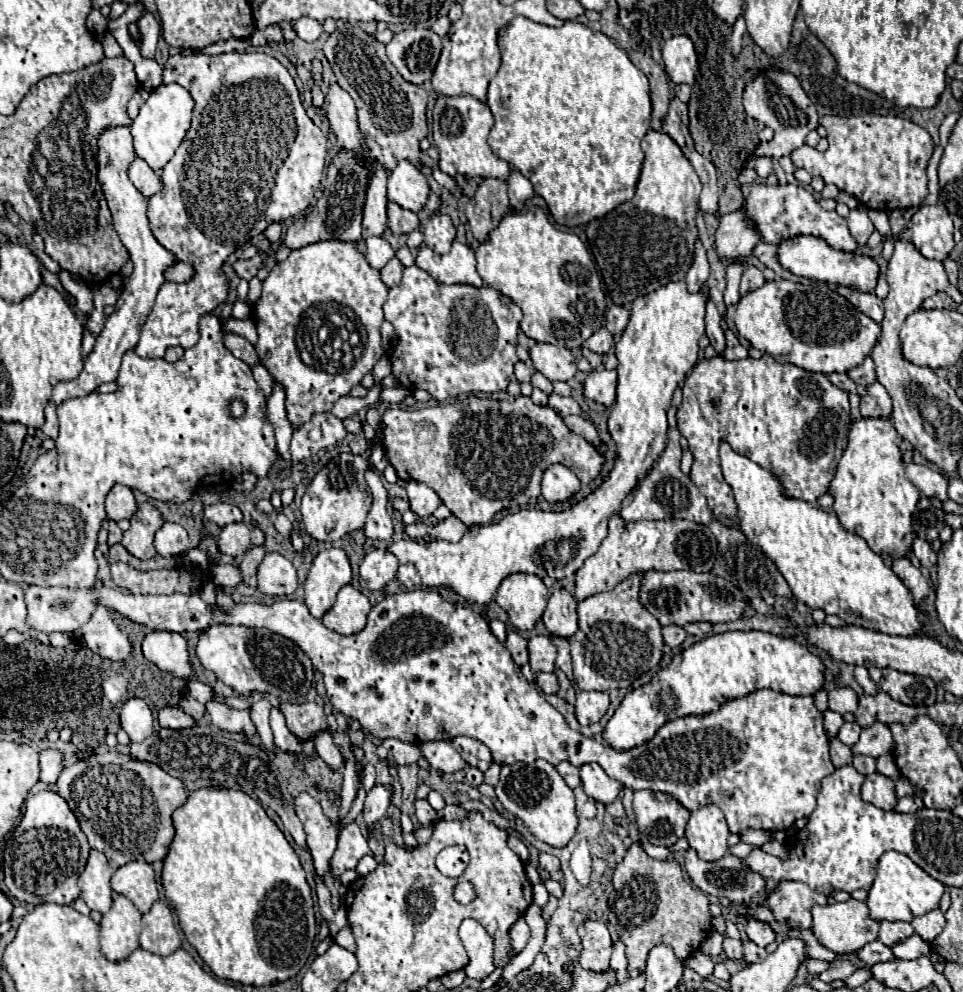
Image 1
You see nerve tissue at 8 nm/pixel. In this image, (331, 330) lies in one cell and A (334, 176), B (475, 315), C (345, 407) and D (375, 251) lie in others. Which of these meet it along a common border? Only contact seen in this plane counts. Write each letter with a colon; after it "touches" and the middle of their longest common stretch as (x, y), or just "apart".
A: touches (325, 240)
B: touches (383, 304)
C: touches (338, 400)
D: touches (369, 263)

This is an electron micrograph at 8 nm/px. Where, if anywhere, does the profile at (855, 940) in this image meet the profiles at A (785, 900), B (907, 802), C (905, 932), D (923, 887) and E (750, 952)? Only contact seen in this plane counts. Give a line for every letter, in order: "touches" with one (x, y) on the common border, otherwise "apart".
A: touches (811, 912)
B: apart
C: touches (878, 930)
D: touches (870, 913)
E: apart

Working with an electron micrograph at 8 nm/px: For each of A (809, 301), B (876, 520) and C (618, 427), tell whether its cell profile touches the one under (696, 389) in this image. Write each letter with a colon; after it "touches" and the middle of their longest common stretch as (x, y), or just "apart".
A: touches (794, 365)
B: touches (841, 456)
C: touches (688, 373)

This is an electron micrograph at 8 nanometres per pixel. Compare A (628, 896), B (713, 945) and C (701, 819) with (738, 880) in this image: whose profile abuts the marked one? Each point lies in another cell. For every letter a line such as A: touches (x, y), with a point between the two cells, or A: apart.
A: touches (702, 890)
B: apart
C: touches (706, 859)

